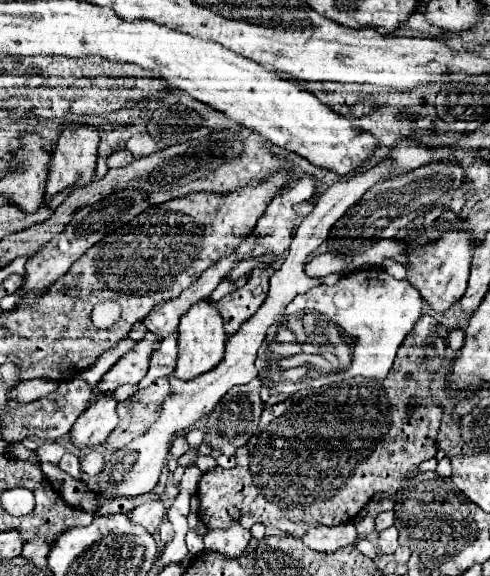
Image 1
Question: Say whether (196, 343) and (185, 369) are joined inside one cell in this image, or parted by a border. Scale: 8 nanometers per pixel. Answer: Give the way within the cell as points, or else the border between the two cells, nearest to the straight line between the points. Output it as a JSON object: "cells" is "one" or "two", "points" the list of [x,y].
{"cells":"one","points":[[186,366]]}

